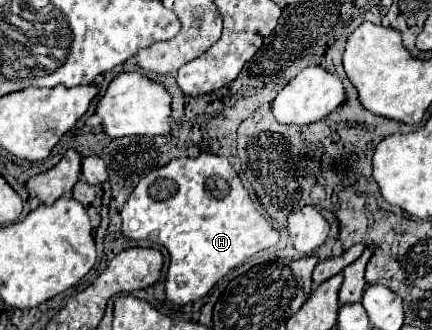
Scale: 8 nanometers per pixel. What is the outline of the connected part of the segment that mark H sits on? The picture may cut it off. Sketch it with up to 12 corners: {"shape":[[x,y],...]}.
{"shape":[[228,159],[148,173],[122,235],[168,249],[166,299],[202,299],[274,247]]}

